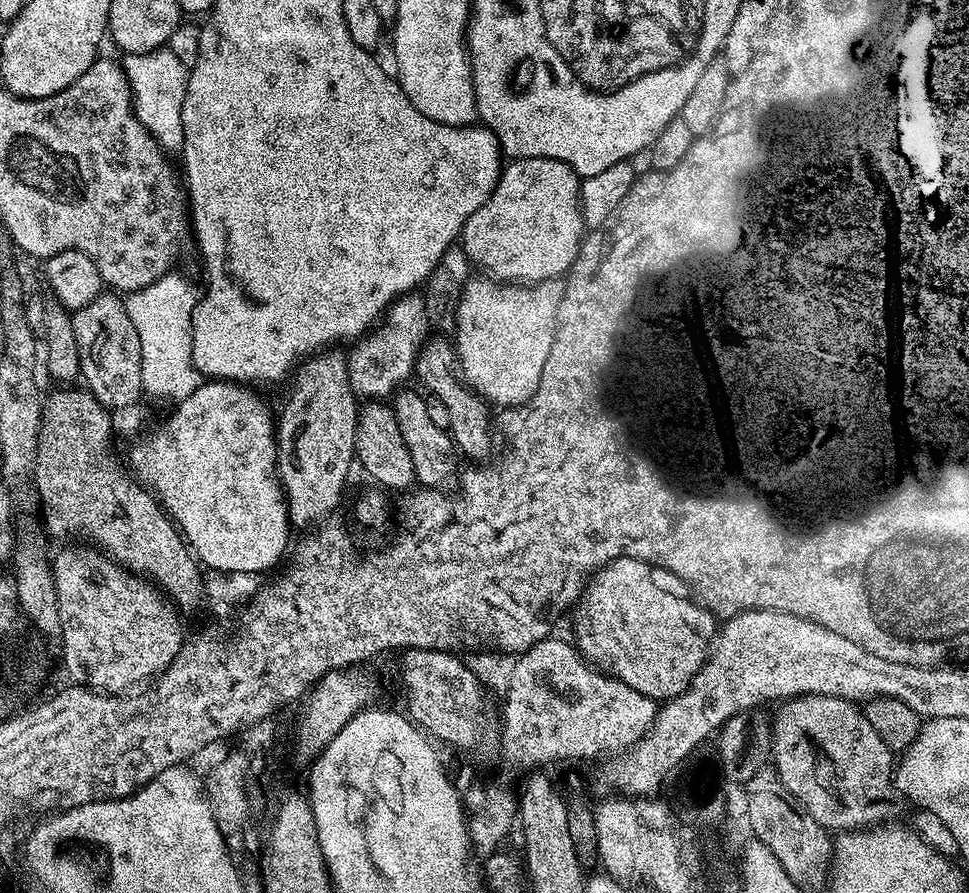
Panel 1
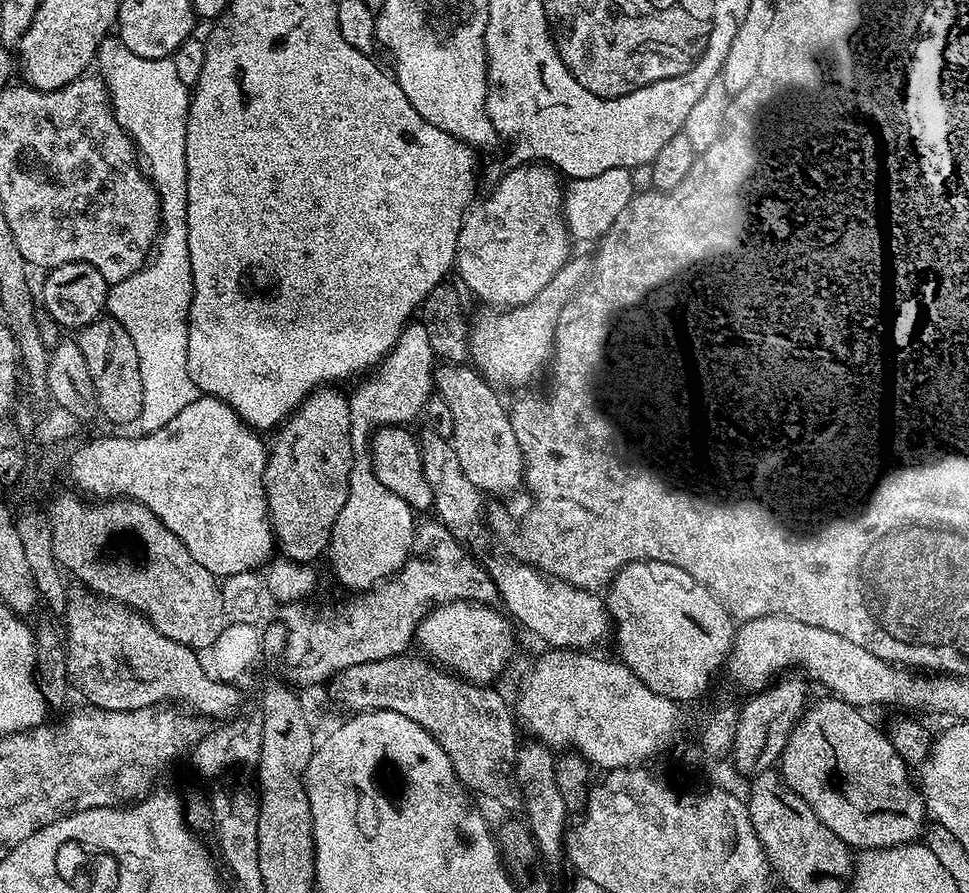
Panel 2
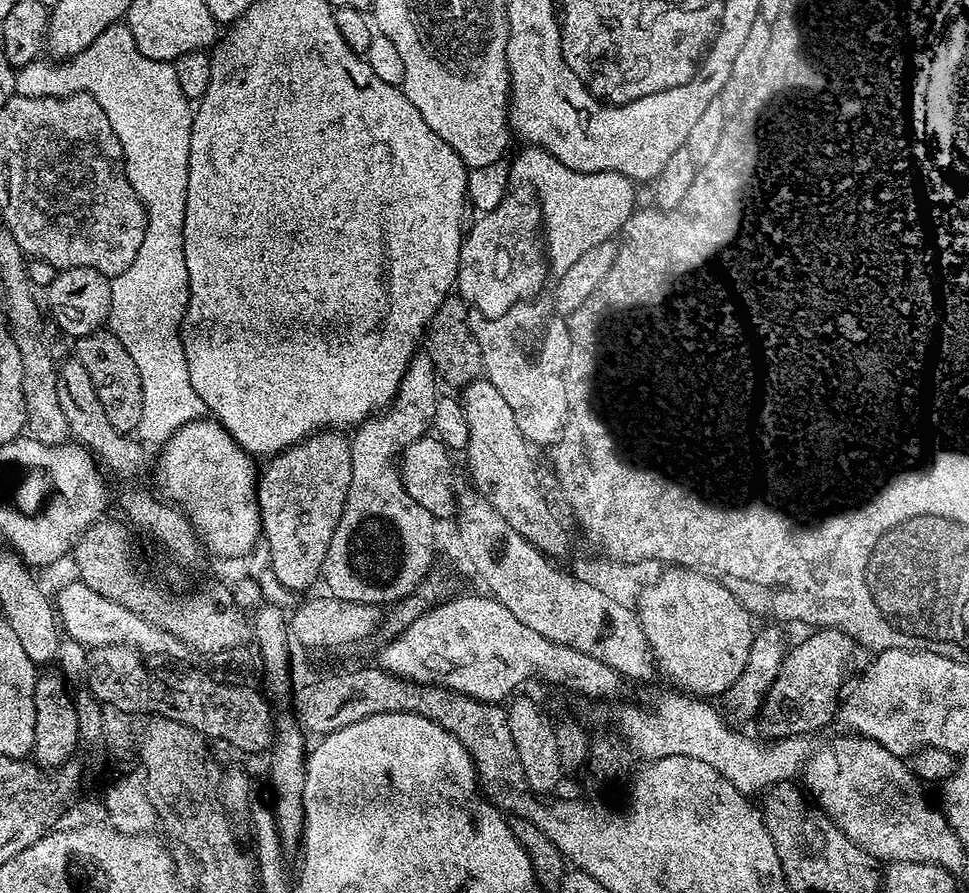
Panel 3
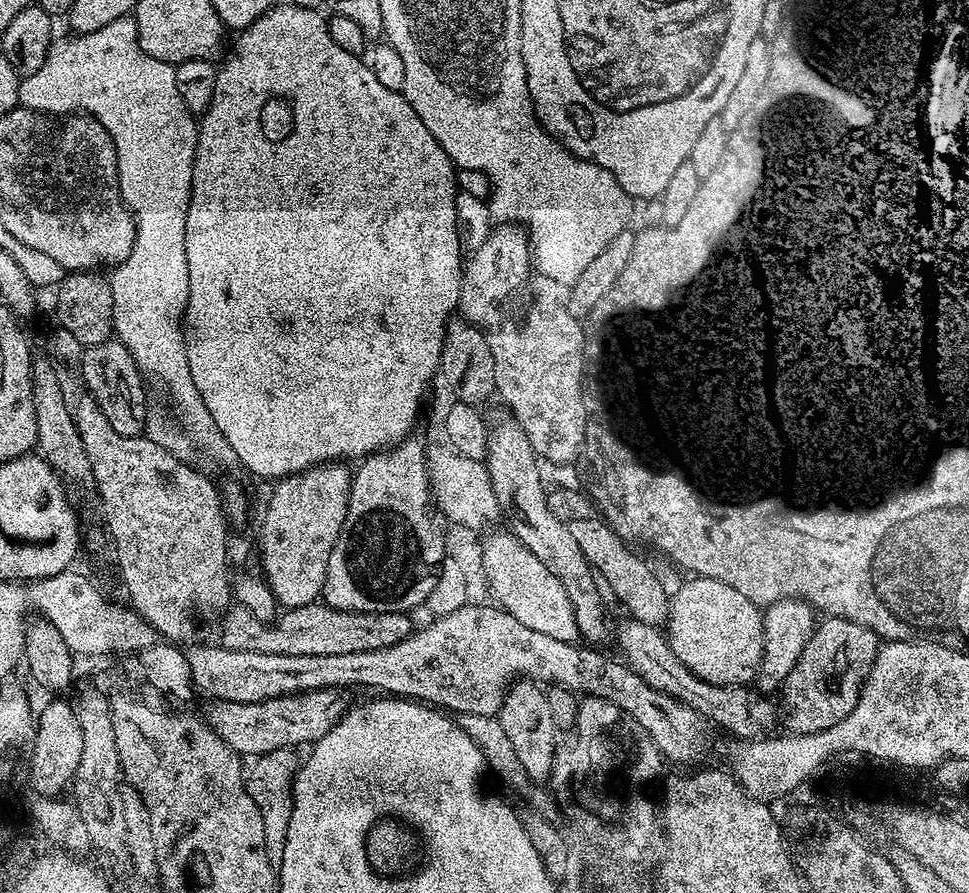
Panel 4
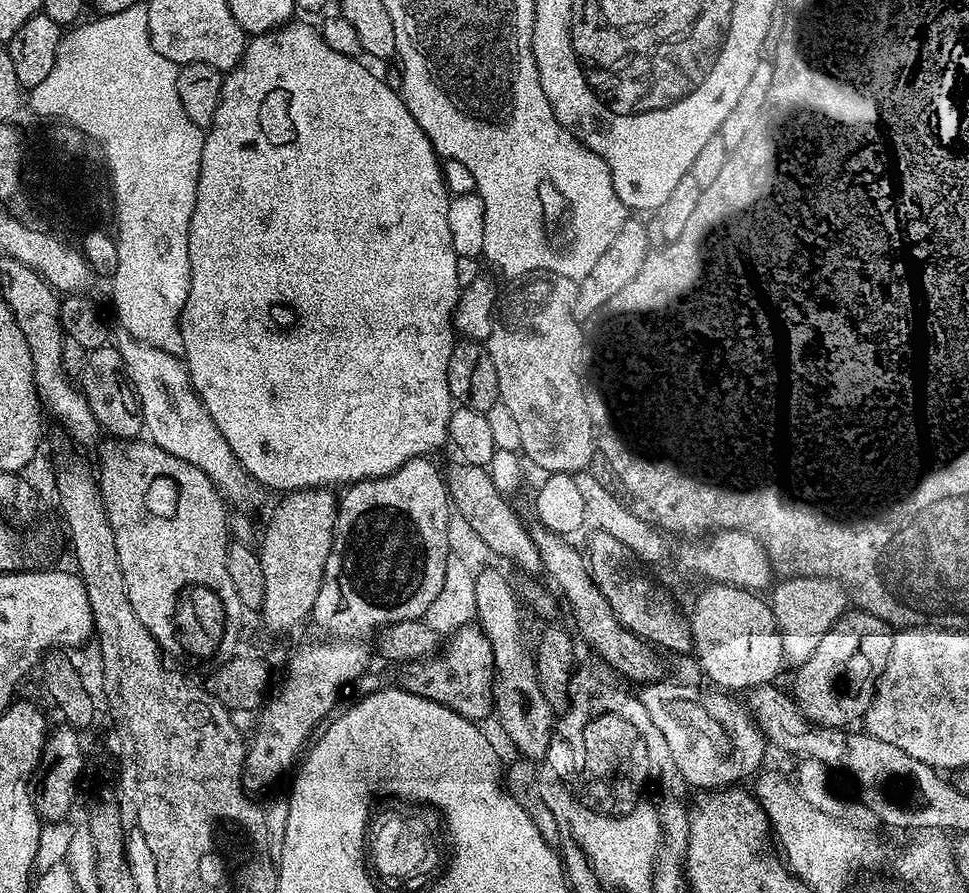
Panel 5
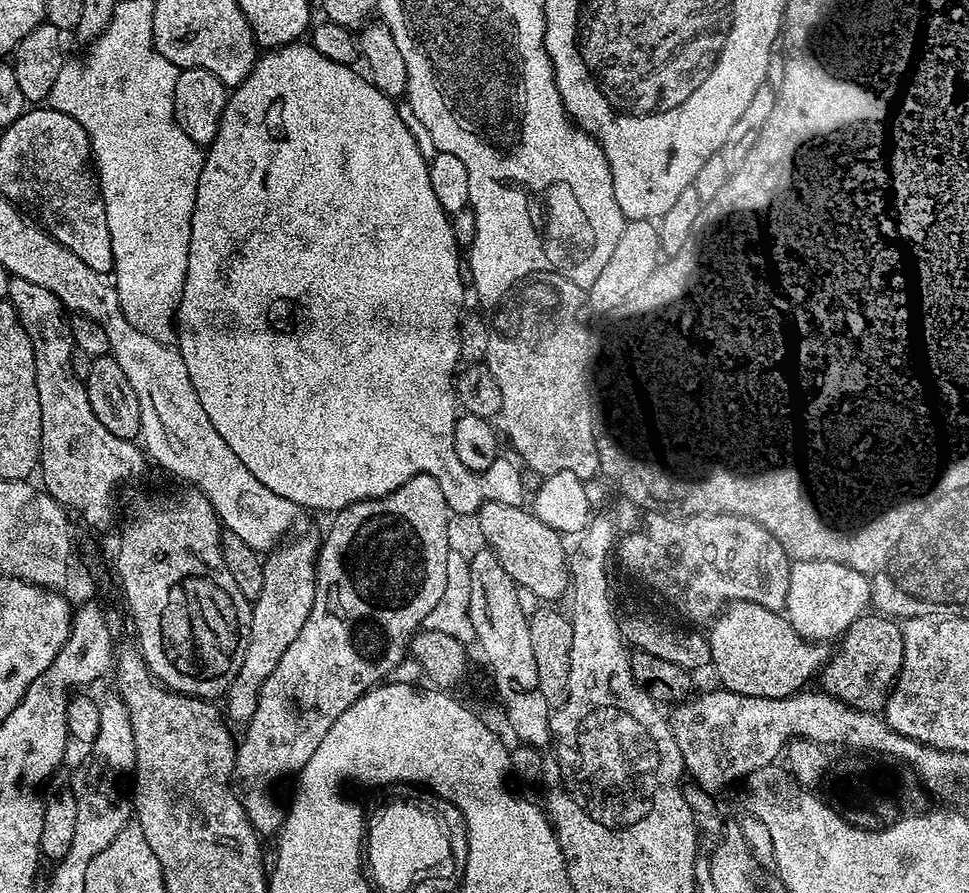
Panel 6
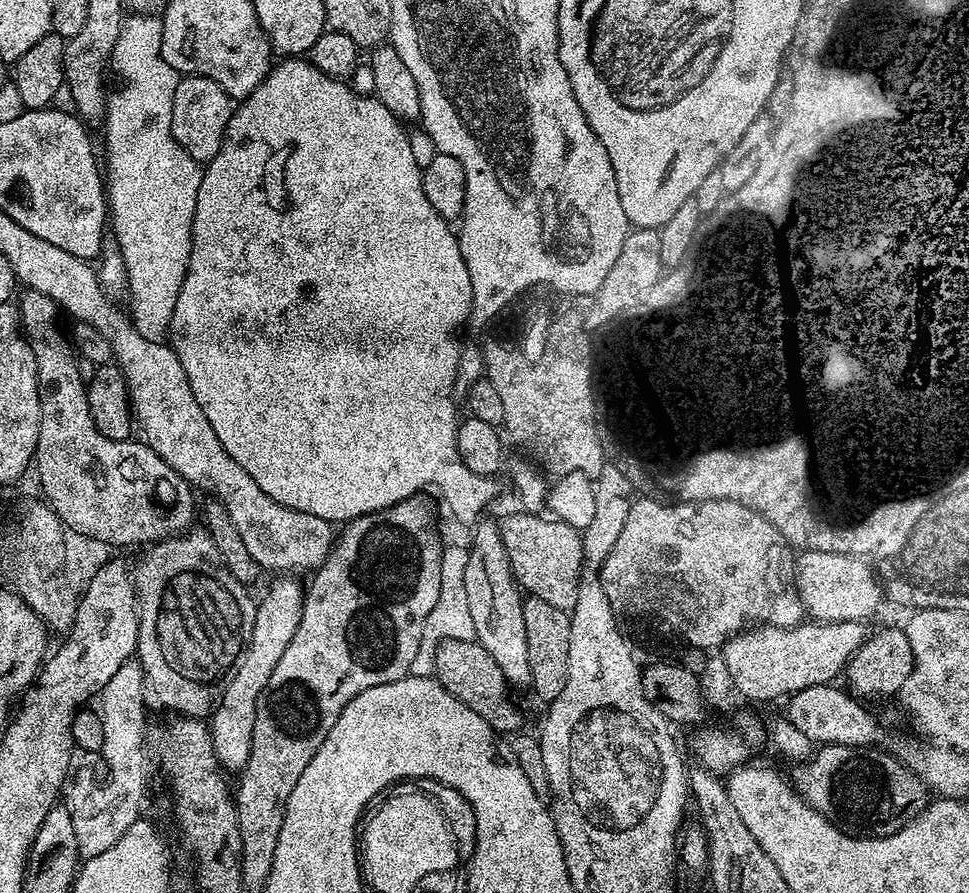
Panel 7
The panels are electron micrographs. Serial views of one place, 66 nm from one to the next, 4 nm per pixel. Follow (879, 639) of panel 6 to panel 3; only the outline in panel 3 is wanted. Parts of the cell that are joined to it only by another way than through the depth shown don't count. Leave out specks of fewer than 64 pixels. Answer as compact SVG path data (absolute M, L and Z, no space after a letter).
M821 628L811 633L801 644L789 647L776 681L765 694L758 711L761 737L769 741L781 740L787 736L807 737L834 720L838 710L840 693L844 682L844 670L854 652L856 643L844 632L834 628Z

